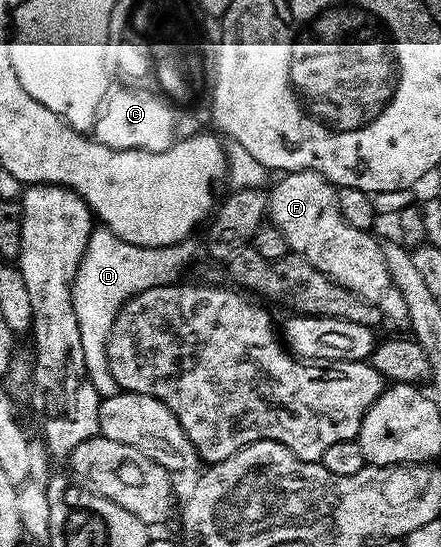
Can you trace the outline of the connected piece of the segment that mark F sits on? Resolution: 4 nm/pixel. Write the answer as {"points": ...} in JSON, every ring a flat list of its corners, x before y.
{"points":[[292,170,284,173,267,195,267,218,285,236,288,251,299,254,313,268,332,278,338,286,353,292,364,303,380,310,395,326,406,327,409,308,401,288,393,284,385,264,383,246,374,233,353,228,345,222,339,207,336,187,325,176,312,170]]}

